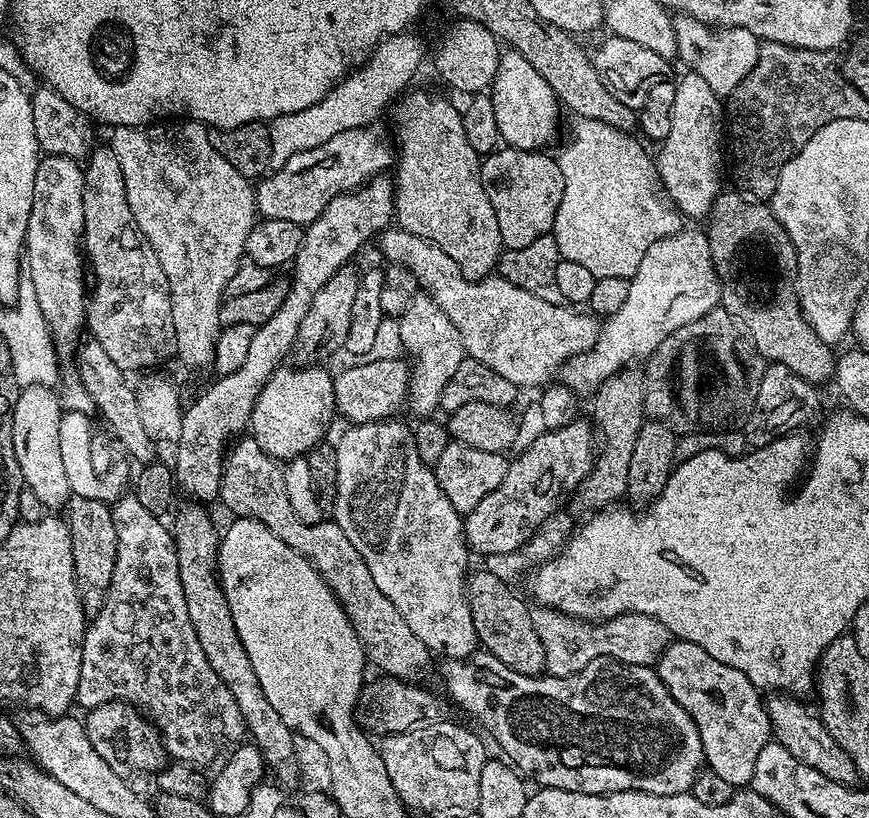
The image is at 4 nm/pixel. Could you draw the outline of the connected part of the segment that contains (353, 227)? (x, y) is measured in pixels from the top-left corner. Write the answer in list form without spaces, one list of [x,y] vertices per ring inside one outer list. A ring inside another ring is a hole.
[[[386,174],[373,176],[360,189],[352,192],[343,192],[330,200],[326,209],[323,210],[319,218],[308,224],[304,228],[302,246],[298,248],[298,254],[292,263],[292,280],[288,282],[287,298],[280,304],[278,310],[268,320],[263,321],[257,328],[250,342],[246,360],[241,369],[236,370],[230,376],[217,377],[214,384],[208,387],[190,406],[185,407],[182,416],[181,438],[174,444],[176,450],[176,464],[174,463],[174,479],[181,493],[185,492],[196,502],[213,502],[220,499],[220,483],[224,473],[224,462],[226,459],[226,449],[233,438],[249,431],[254,402],[264,389],[266,382],[272,377],[284,363],[284,358],[293,351],[298,334],[298,328],[302,319],[305,318],[310,304],[318,294],[322,286],[330,280],[344,264],[349,263],[352,256],[372,237],[384,231],[391,225],[395,217],[396,190],[395,181]]]

